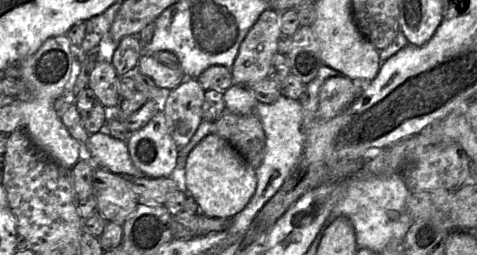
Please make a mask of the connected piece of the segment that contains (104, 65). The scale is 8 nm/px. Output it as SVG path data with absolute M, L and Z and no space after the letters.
M99 60L94 66L88 87L107 110L116 108L122 99L118 93L116 70L108 60Z

